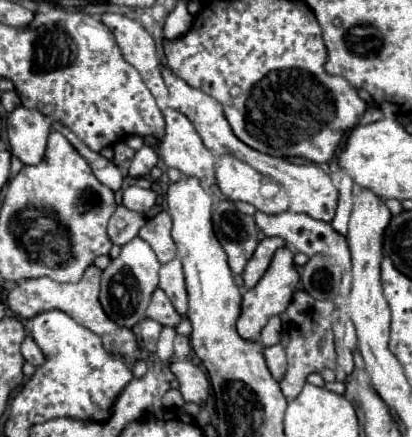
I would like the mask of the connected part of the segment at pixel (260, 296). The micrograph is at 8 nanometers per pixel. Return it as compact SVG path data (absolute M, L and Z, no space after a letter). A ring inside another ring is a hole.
M285 247L285 249L279 249L269 265L269 269L265 271L265 275L259 279L259 283L245 291L243 297L241 297L241 307L239 307L239 317L237 317L237 323L235 323L235 329L239 333L241 339L245 341L259 341L261 337L261 331L265 327L265 323L269 321L271 315L275 313L283 313L291 301L291 295L295 291L295 285L297 285L297 273L293 269L293 255L291 251Z

